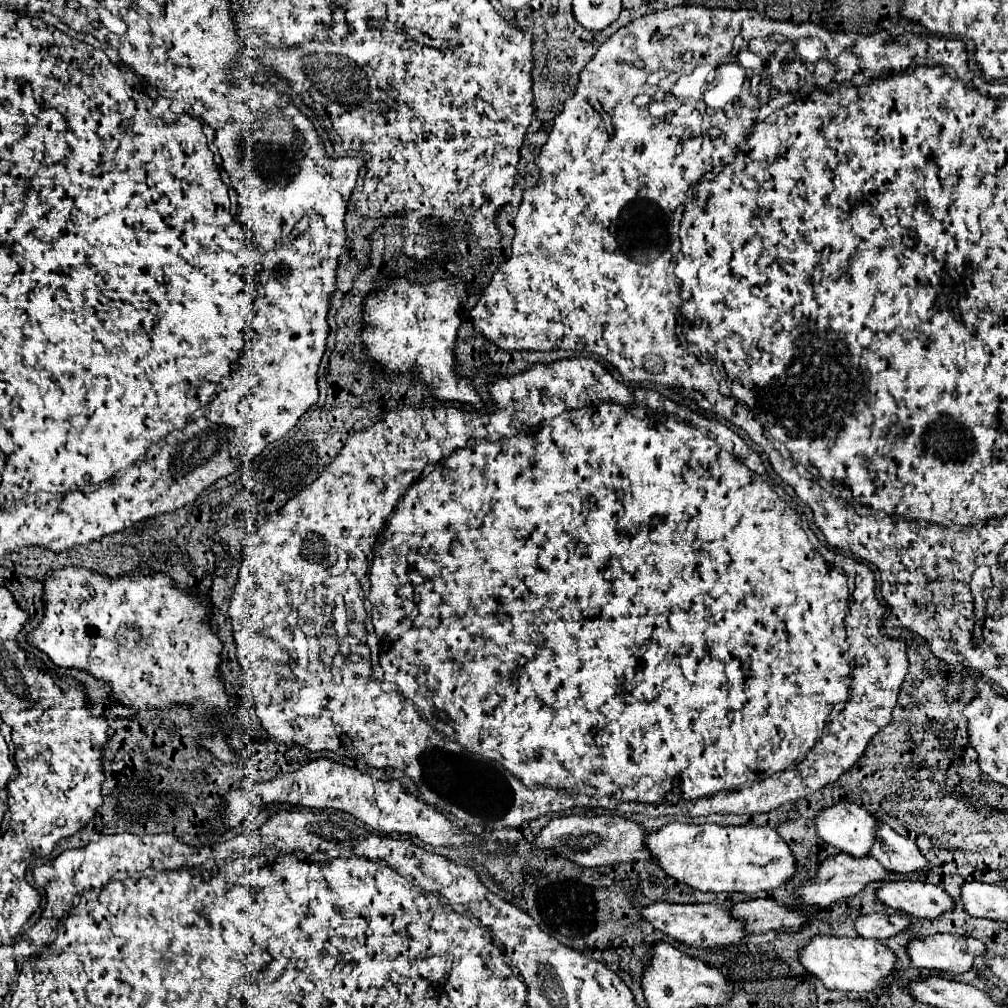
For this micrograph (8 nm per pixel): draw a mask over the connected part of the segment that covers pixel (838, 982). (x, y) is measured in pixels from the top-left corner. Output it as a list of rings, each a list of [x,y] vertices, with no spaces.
[[[816,935],[800,953],[800,963],[806,971],[814,973],[828,989],[854,991],[854,993],[874,993],[882,995],[884,979],[896,973],[896,955],[882,941],[874,939],[846,939],[846,937],[822,937]]]

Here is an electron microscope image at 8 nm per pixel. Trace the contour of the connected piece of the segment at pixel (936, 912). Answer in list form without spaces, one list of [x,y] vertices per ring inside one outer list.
[[[888,881],[876,895],[884,905],[918,919],[936,919],[954,909],[954,899],[946,891],[922,881]]]

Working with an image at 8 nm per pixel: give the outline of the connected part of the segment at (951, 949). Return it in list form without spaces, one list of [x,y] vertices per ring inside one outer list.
[[[934,935],[926,939],[914,939],[908,945],[908,955],[916,967],[964,973],[970,971],[974,959],[986,951],[984,943],[962,935]]]

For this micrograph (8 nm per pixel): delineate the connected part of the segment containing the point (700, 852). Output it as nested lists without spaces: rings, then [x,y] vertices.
[[[670,823],[646,841],[652,857],[662,869],[698,891],[714,893],[756,893],[770,891],[788,883],[796,875],[796,857],[792,855],[786,841],[770,827],[722,827],[716,823],[688,825]]]

